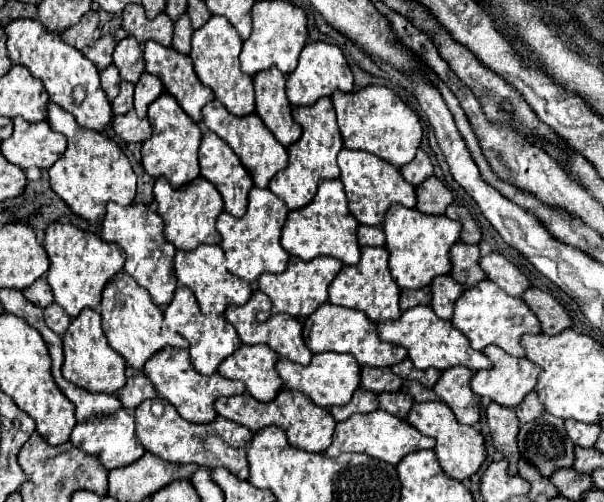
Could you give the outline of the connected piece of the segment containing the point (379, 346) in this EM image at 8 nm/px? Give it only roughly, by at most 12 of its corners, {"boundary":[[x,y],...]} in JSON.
{"boundary":[[318,307],[304,323],[310,351],[352,353],[392,367],[406,349],[378,337],[362,311]]}

